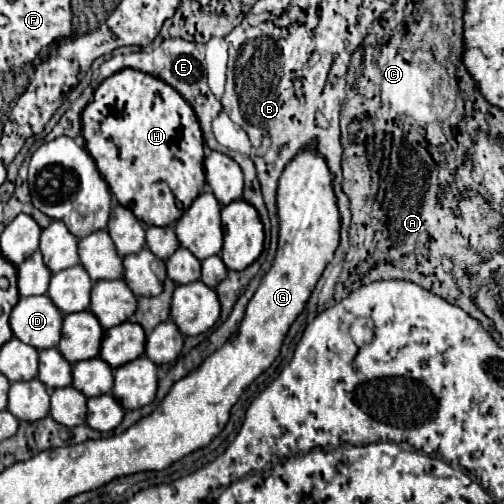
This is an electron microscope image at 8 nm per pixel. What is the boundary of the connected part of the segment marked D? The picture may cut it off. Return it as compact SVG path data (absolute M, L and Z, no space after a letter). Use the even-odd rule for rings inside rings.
M48 294L20 298L10 314L10 326L18 340L44 350L60 342L64 314L54 306Z

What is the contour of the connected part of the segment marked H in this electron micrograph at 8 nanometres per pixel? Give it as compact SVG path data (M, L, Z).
M126 68L106 78L82 114L82 136L114 198L148 226L174 224L204 192L204 138L192 106L164 80Z

